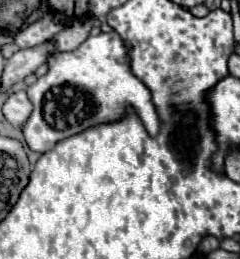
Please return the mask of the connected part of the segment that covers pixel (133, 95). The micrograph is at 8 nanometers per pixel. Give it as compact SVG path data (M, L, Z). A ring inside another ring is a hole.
M101 32L97 36L89 36L77 50L55 54L47 64L47 74L27 88L33 112L21 130L33 152L47 152L55 146L55 142L71 134L79 134L99 122L119 120L127 106L137 110L151 136L159 132L159 118L151 104L151 92L129 72L127 48L119 34ZM45 118L49 118L49 122Z

